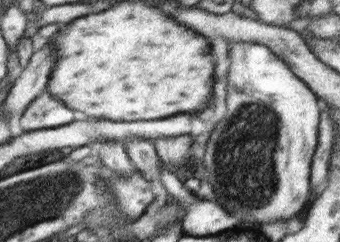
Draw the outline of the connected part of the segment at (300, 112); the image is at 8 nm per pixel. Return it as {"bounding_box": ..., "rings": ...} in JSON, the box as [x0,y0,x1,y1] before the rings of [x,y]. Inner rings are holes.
{"bounding_box":[204,41,320,226],"rings":[[[237,41],[232,43],[232,51],[230,51],[230,75],[228,75],[228,101],[226,101],[226,115],[221,121],[215,125],[215,128],[209,135],[209,141],[206,146],[204,155],[204,165],[206,167],[206,178],[208,183],[212,184],[215,197],[219,199],[220,205],[229,211],[234,217],[249,218],[257,226],[262,223],[272,221],[288,222],[290,219],[298,215],[304,205],[308,203],[311,194],[310,174],[311,162],[318,146],[319,124],[320,124],[320,107],[318,105],[317,96],[296,77],[292,68],[281,58],[279,58],[268,46],[258,45],[257,43],[246,43],[245,41]]]}

